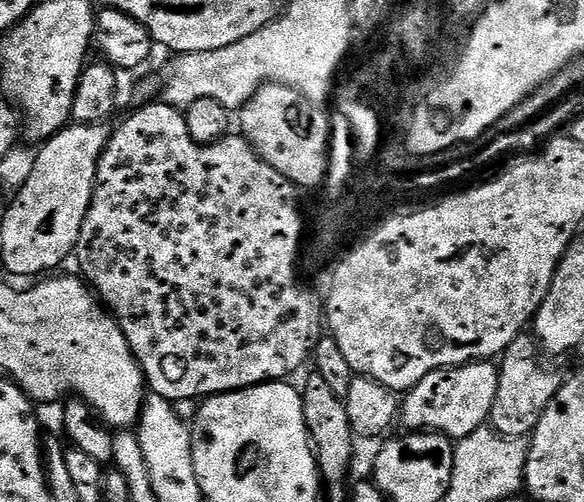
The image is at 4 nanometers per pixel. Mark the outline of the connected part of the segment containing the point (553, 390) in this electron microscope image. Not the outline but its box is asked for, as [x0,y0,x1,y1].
[490,334,562,437]

